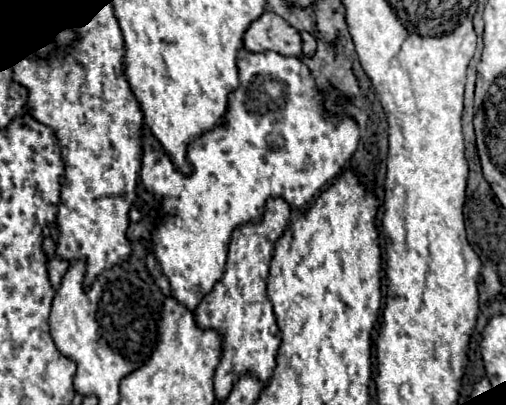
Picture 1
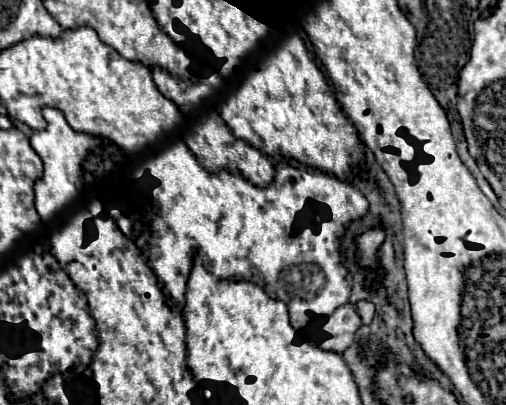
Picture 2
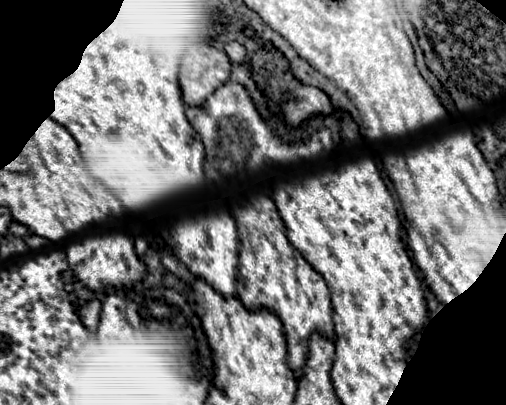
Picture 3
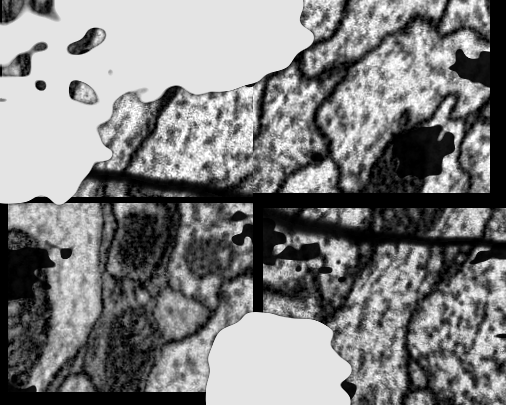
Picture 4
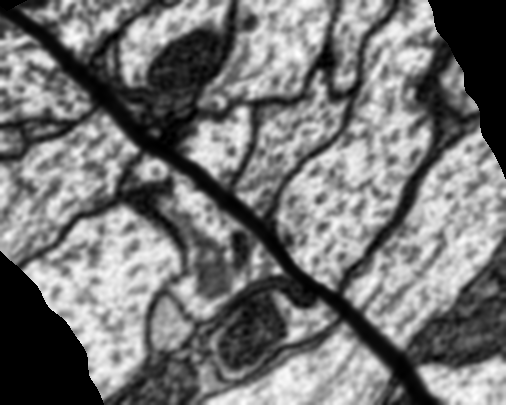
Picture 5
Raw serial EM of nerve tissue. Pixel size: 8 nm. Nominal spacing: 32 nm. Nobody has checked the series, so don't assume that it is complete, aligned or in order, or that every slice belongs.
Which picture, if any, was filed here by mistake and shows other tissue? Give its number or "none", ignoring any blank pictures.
none

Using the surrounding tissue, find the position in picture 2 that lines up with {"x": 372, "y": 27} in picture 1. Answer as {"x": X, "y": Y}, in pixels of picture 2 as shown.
{"x": 432, "y": 294}

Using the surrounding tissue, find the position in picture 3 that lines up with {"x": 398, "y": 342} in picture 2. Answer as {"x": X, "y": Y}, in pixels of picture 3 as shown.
{"x": 232, "y": 7}

